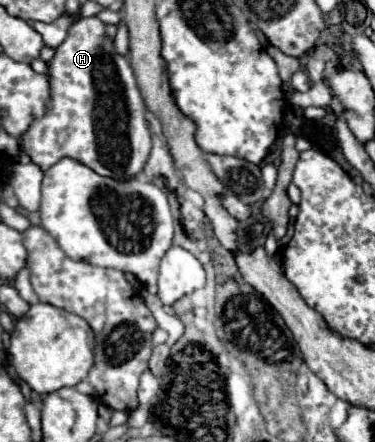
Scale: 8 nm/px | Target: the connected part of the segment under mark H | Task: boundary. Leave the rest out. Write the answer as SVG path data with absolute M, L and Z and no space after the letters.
M97 16L71 24L67 40L47 62L45 76L49 76L47 112L21 136L21 146L31 162L45 172L57 160L71 158L113 180L139 176L151 152L145 104L129 60L115 52L115 44Z

